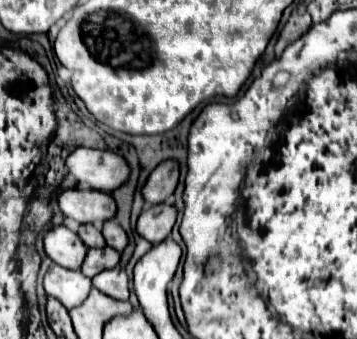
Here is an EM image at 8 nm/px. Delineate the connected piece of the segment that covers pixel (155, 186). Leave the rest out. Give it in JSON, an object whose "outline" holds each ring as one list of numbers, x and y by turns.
{"outline":[[165,160,161,162,149,176,147,184,143,186,143,198,147,204,161,204,165,202,179,182,179,162]]}

